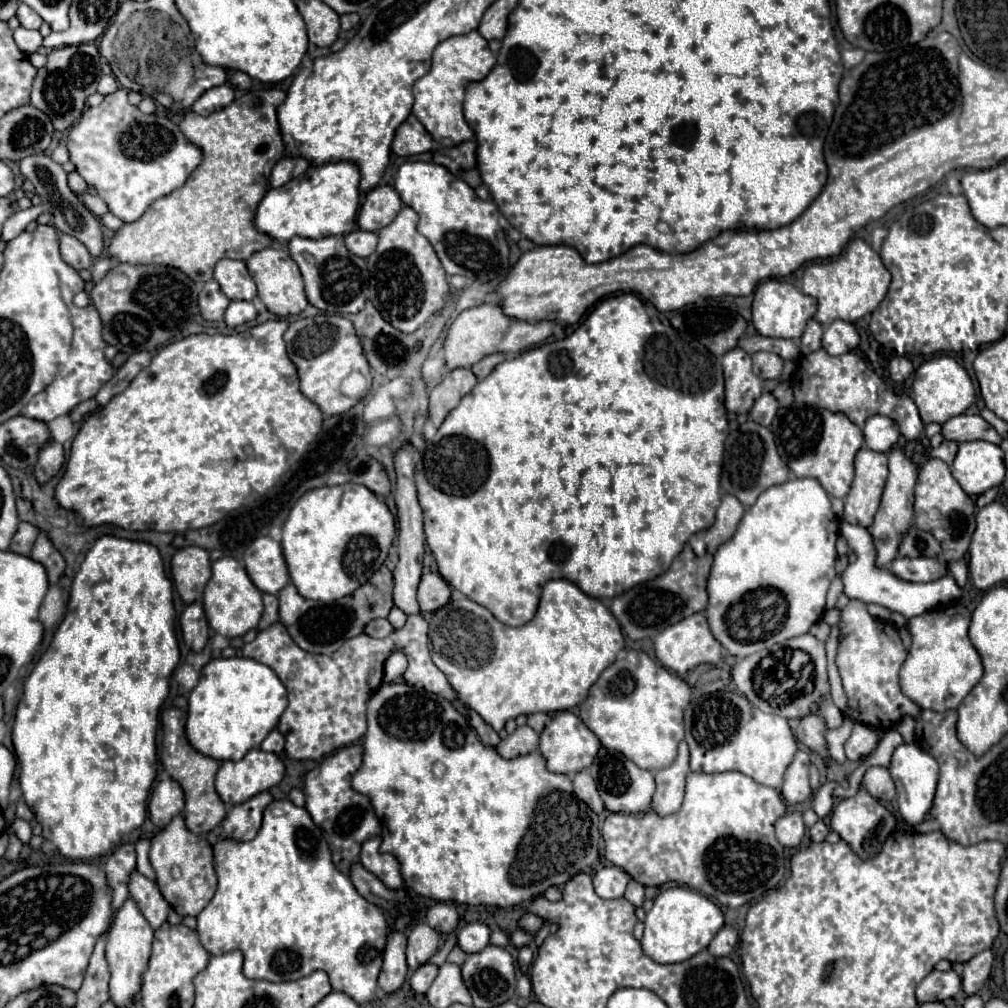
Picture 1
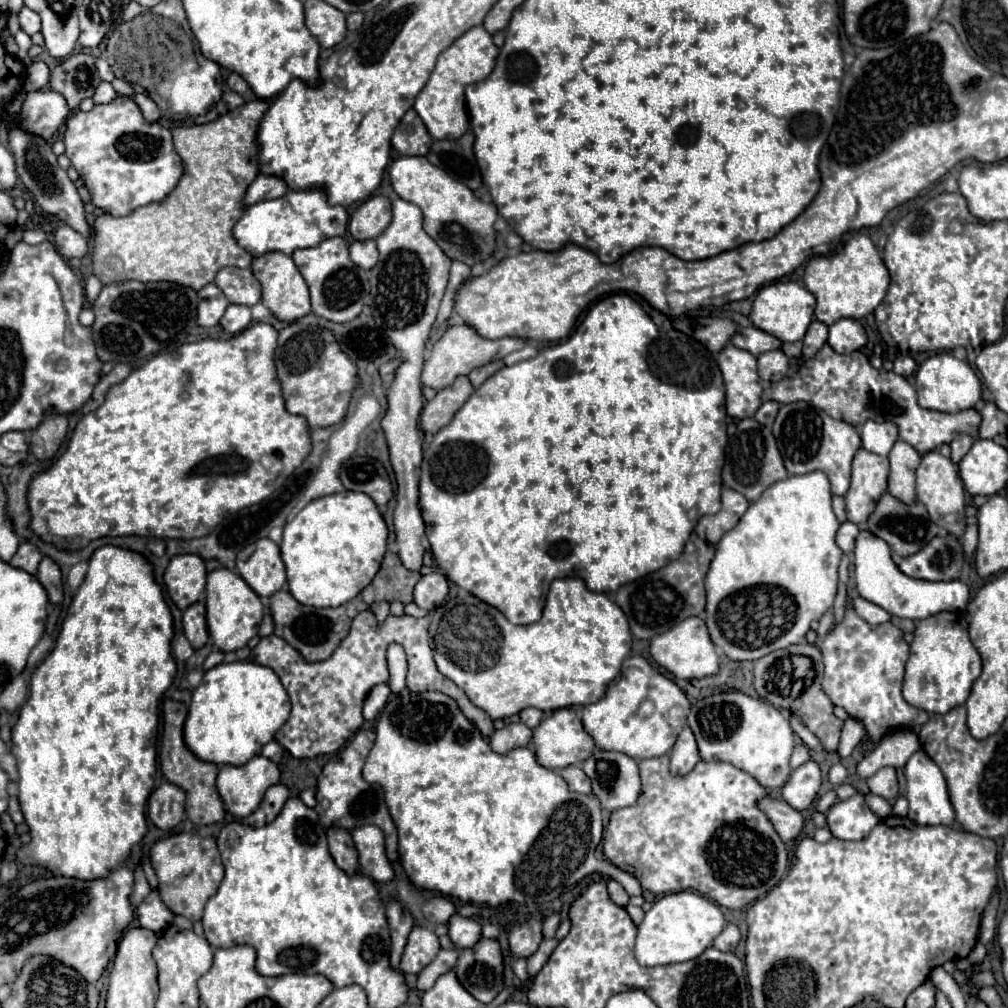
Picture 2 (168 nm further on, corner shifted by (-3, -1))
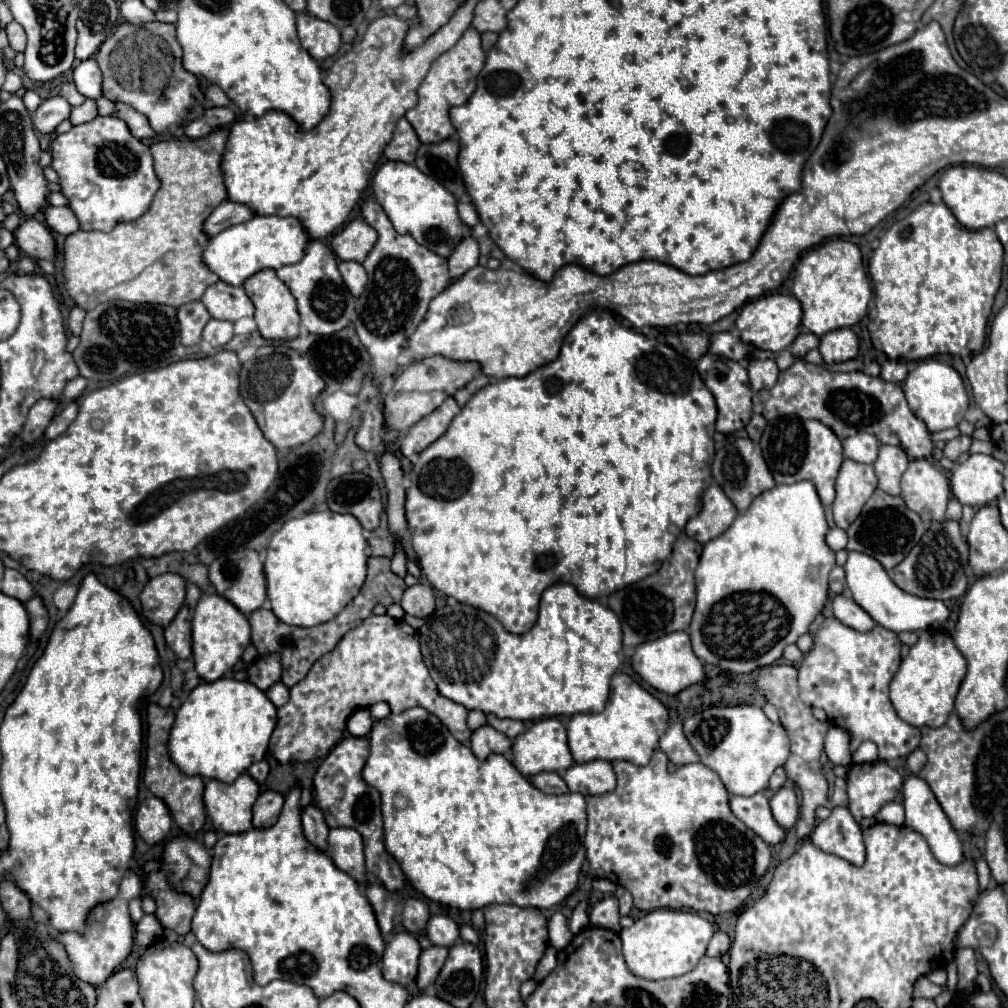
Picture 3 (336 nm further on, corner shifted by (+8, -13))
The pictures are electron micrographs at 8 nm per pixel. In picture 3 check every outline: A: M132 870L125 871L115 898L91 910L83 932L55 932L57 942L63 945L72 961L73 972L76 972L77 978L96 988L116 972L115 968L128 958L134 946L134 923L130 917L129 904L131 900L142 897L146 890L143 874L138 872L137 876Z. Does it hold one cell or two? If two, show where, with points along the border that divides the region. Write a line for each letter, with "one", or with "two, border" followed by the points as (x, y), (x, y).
A: one

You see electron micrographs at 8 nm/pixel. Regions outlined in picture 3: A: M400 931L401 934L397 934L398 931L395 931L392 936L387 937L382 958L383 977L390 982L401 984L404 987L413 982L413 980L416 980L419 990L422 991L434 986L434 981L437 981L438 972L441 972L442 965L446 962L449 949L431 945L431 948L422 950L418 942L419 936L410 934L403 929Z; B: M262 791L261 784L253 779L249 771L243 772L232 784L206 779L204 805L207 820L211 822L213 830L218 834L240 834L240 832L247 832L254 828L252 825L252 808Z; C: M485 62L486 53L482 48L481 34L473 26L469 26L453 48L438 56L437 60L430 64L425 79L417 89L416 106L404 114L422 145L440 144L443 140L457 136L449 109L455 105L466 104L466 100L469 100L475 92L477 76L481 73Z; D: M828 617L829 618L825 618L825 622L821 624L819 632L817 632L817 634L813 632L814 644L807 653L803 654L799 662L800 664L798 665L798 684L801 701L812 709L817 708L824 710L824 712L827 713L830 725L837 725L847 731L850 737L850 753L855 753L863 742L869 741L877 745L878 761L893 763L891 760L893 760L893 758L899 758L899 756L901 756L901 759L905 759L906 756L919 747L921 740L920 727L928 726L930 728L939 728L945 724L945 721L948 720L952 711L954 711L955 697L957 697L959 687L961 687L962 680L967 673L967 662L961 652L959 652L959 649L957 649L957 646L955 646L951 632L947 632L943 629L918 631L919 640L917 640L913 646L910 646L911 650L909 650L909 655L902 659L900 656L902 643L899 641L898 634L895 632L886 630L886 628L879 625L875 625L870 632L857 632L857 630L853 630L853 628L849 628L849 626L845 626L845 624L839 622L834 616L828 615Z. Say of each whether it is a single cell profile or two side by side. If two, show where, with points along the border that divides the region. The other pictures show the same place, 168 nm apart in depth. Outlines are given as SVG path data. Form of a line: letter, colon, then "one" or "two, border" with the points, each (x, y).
A: two, border (422, 950), (418, 958), (416, 979)
B: one
C: one
D: two, border (902, 659), (890, 680), (889, 699), (894, 711), (904, 721), (919, 727)

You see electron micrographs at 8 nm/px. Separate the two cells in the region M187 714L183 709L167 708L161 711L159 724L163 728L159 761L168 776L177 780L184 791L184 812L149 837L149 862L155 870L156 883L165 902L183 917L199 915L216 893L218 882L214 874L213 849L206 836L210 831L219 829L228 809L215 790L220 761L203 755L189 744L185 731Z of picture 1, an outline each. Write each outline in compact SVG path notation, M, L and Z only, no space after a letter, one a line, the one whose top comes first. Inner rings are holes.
M167 708L160 714L160 726L163 728L163 741L159 746L159 761L173 780L177 780L184 791L184 820L189 831L194 835L207 836L210 831L217 831L226 817L228 806L224 804L215 790L215 776L220 769L220 761L197 751L187 740L185 725L188 712L179 708Z
M183 814L176 815L169 824L149 837L149 862L155 870L156 883L165 902L179 915L197 916L216 893L218 882L214 874L213 849L204 835L194 835L187 829Z

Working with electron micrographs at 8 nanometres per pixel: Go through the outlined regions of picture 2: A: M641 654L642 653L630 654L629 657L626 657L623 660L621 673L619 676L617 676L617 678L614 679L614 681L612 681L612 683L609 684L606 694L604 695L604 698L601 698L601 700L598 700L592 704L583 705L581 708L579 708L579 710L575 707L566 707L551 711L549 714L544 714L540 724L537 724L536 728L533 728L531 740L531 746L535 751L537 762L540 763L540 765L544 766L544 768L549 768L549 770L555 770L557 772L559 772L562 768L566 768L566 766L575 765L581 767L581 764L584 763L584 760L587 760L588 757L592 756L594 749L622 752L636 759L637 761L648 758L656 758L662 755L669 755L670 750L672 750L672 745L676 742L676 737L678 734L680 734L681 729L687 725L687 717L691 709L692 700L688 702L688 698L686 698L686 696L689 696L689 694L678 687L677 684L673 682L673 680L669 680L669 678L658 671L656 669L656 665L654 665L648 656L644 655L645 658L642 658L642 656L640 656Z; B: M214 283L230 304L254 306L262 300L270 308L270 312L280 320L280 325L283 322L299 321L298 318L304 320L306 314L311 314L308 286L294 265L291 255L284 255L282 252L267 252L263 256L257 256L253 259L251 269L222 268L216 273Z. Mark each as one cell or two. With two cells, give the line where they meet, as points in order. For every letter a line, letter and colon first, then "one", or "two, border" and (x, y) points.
A: two, border (579, 709), (583, 729), (593, 741), (595, 748)
B: two, border (251, 268), (251, 272), (261, 285), (261, 299)

